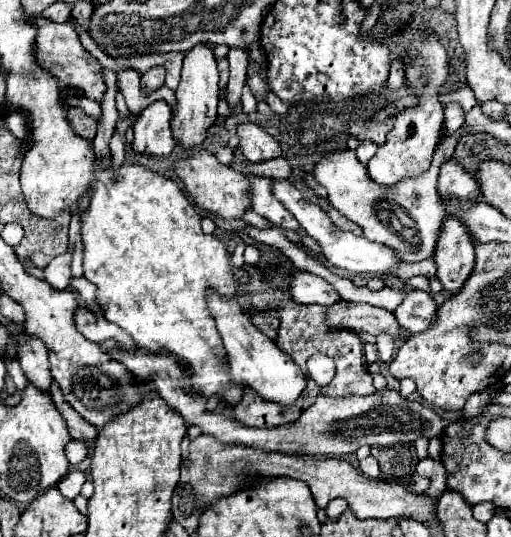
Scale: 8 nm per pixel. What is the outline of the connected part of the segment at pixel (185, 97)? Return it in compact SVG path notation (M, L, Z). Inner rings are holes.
M194 46L194 50L188 50L184 54L184 66L182 66L182 80L176 88L176 106L172 108L172 136L178 142L180 148L184 150L194 150L198 148L212 124L216 122L216 108L218 108L218 98L220 98L220 88L218 88L218 70L216 70L216 60L210 50L210 46Z

